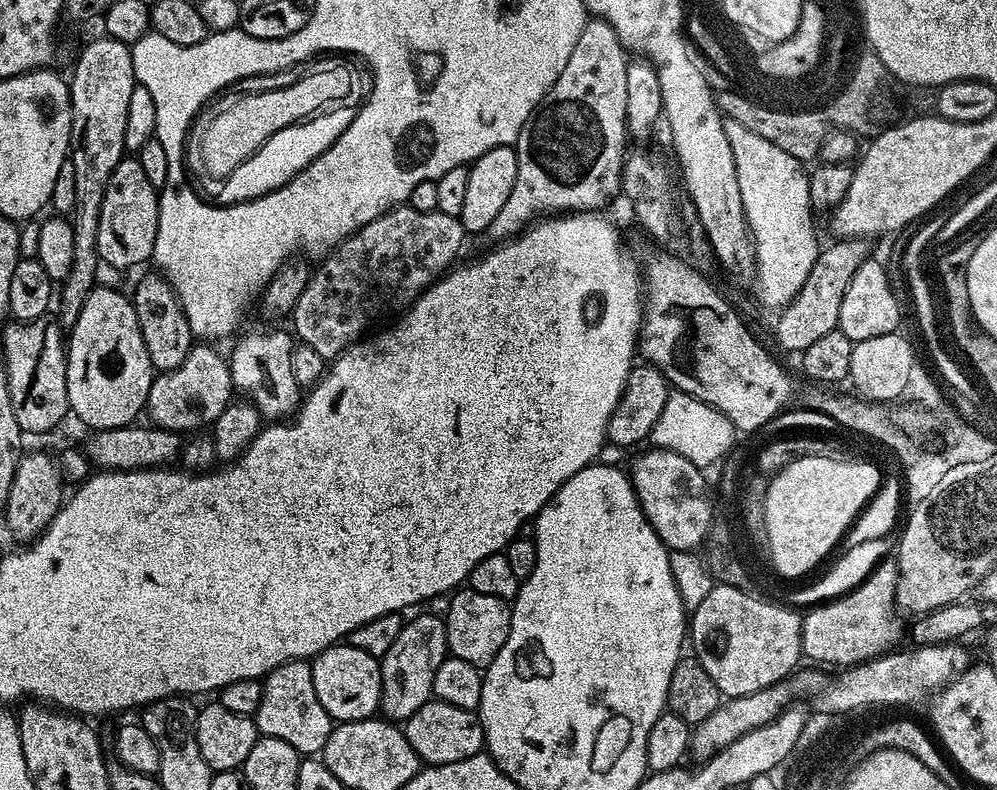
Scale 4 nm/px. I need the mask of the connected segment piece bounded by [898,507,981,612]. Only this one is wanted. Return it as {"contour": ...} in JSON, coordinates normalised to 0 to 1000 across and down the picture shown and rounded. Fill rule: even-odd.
{"contour":[[[918,642],[912,647],[911,665],[907,668],[907,680],[901,684],[901,716],[903,719],[903,739],[901,742],[902,761],[911,770],[923,775],[935,775],[942,770],[966,761],[971,744],[978,746],[984,733],[969,727],[969,706],[947,696],[947,681],[935,668],[931,658],[929,643],[921,646]],[[955,727],[955,729],[953,729]]]}

